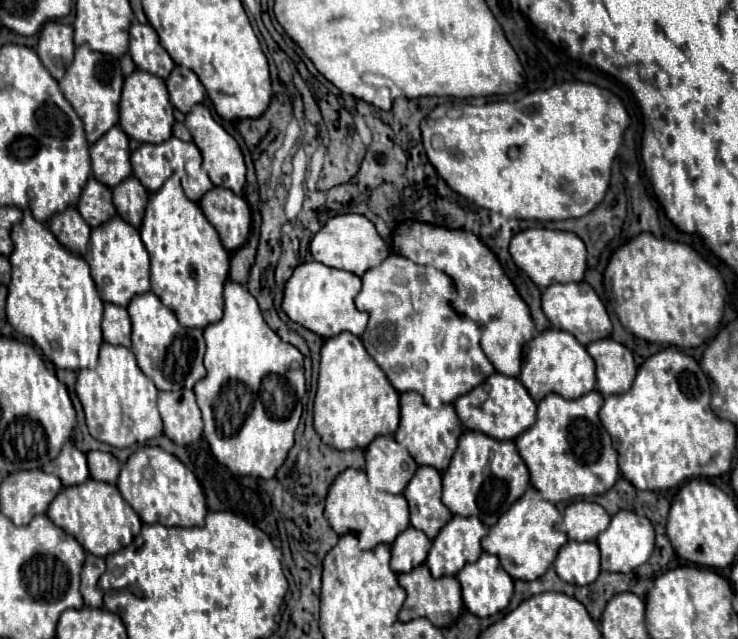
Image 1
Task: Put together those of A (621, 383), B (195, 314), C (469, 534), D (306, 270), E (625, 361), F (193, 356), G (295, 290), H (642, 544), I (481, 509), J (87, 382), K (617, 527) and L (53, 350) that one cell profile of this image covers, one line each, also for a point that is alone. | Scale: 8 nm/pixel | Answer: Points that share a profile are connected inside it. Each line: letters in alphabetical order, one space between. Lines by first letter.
A E
B
C
D G
F
H K
I
J
L

